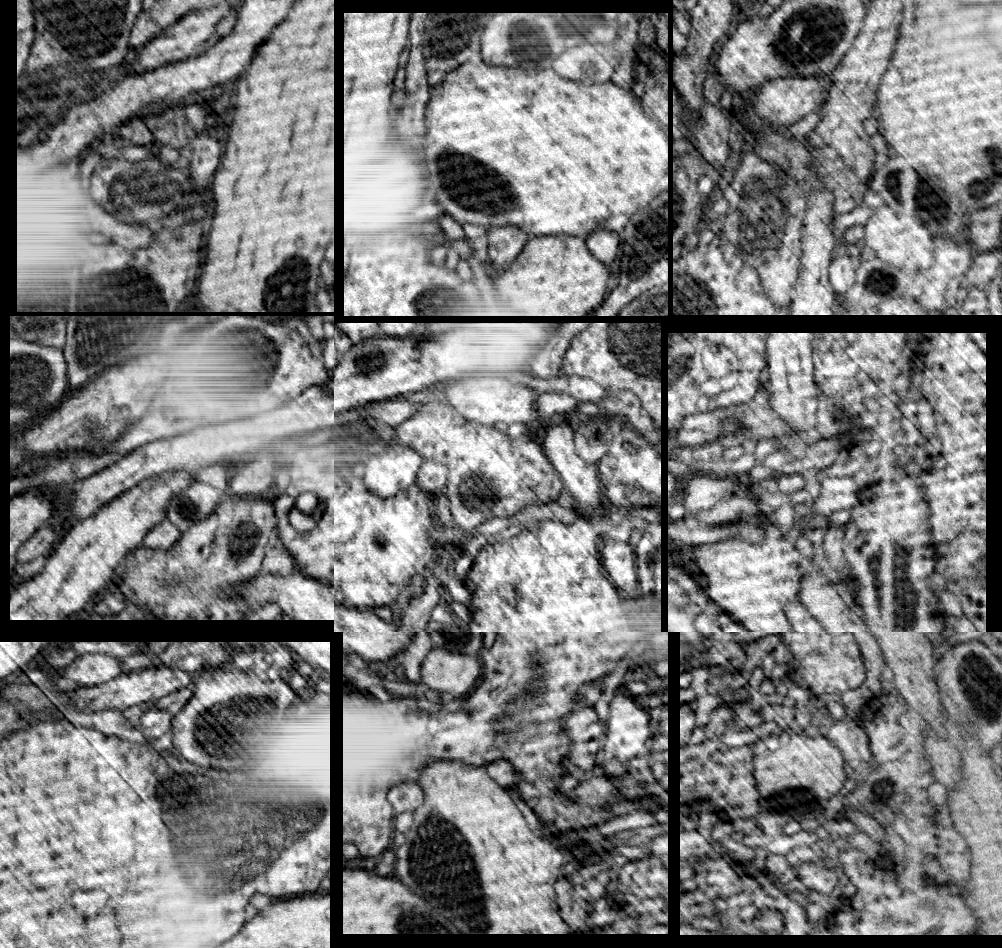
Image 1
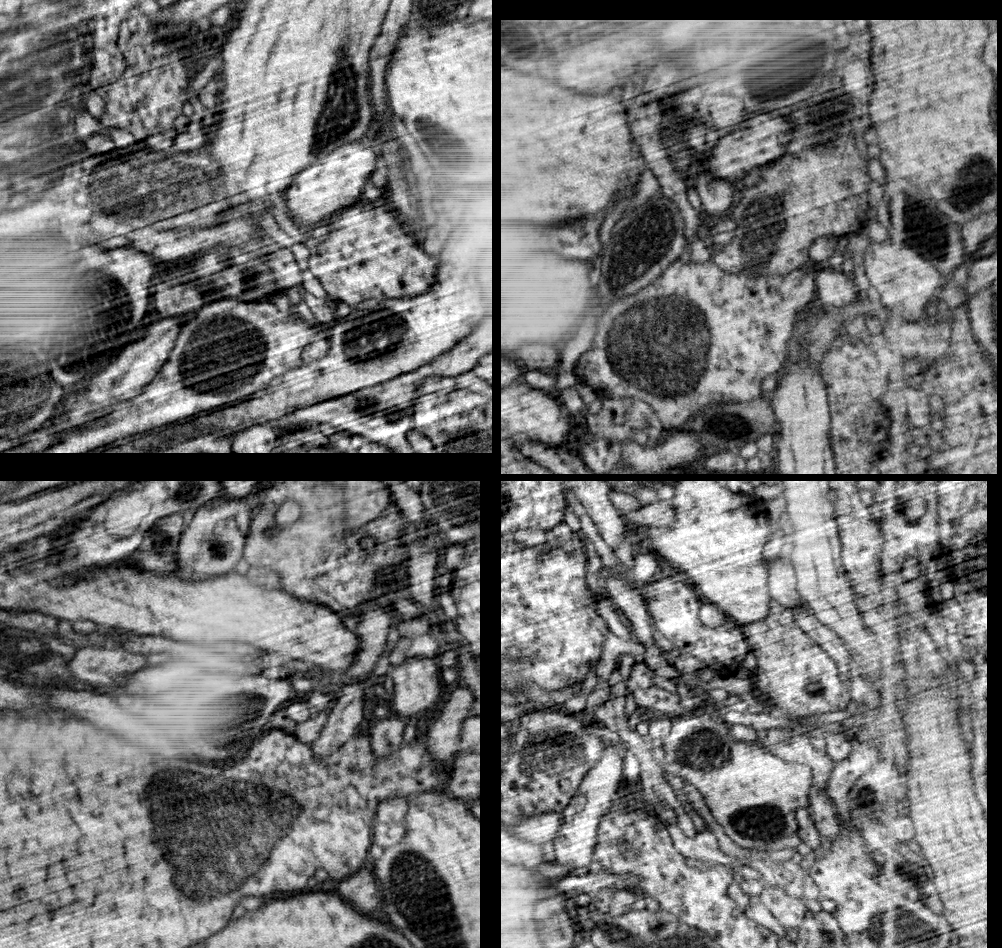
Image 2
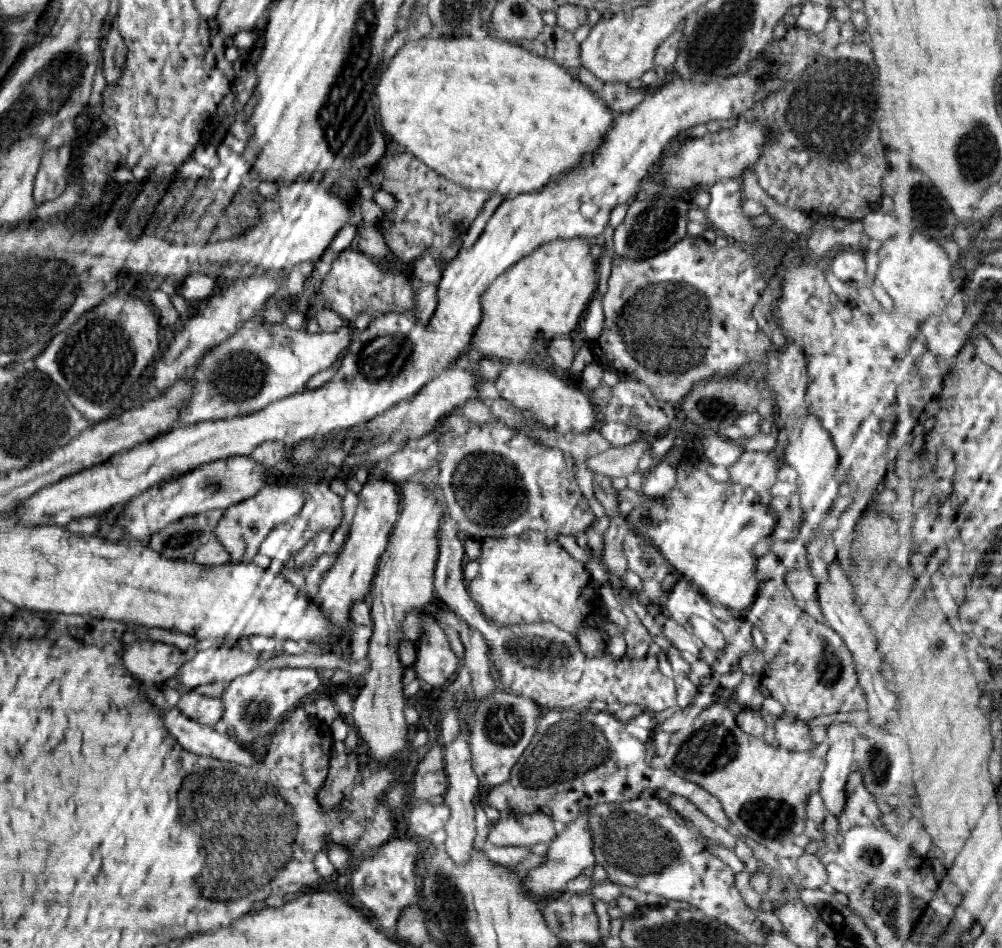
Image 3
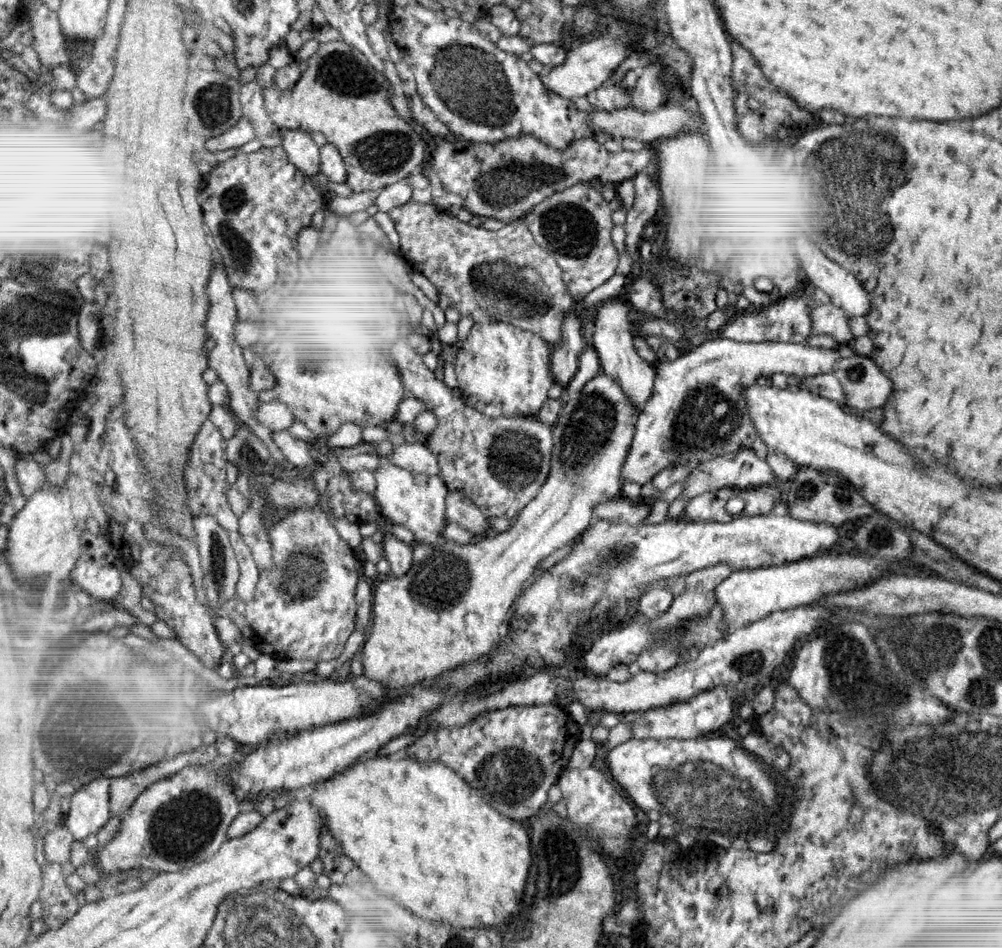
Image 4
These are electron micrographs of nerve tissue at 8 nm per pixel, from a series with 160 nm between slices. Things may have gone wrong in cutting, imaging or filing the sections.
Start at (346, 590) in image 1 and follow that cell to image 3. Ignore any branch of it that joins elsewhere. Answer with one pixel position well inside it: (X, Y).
(323, 509)

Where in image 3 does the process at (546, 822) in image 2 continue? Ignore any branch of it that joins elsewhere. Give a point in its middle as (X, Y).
(530, 830)

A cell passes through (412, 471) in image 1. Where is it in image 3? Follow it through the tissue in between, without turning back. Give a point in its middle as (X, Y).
(334, 582)

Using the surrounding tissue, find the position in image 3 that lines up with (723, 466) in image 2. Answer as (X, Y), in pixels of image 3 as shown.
(729, 447)

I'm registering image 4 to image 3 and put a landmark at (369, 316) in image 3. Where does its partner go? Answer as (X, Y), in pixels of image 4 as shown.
(586, 662)

